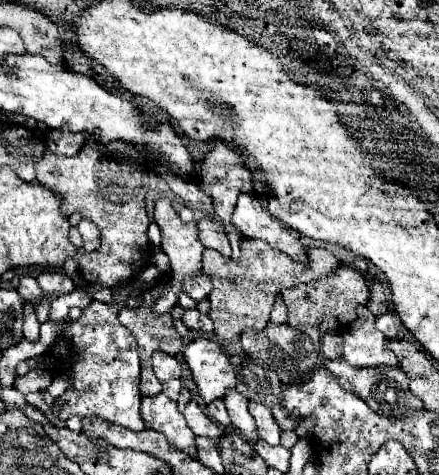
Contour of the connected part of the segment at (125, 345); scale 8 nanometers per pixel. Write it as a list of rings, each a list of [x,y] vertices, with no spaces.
[[[122,282],[112,286],[112,302],[104,304],[92,300],[90,306],[82,310],[78,320],[60,324],[58,336],[50,354],[68,352],[68,382],[70,386],[62,396],[54,400],[59,406],[59,419],[70,416],[98,416],[112,424],[120,424],[130,430],[144,430],[144,420],[140,418],[142,396],[138,392],[140,382],[140,358],[136,350],[136,340],[132,332],[118,322],[118,312],[124,308],[132,290],[132,282]]]

